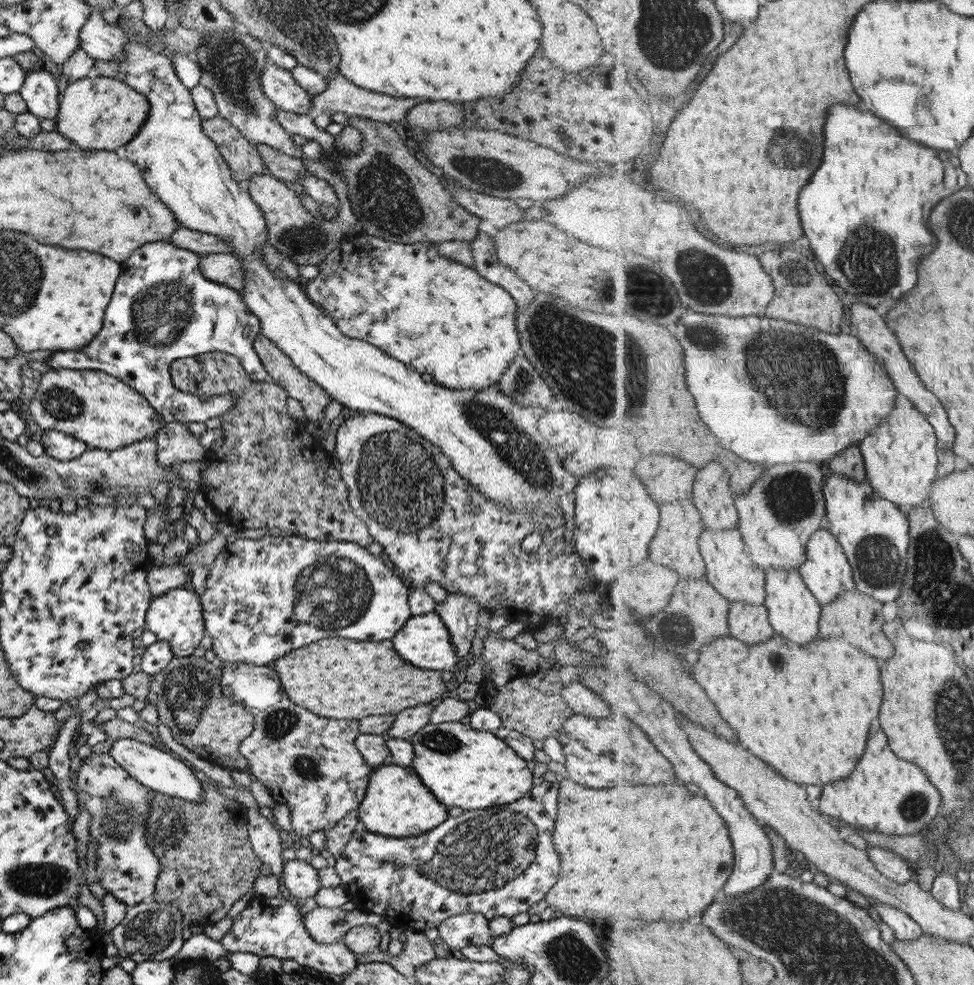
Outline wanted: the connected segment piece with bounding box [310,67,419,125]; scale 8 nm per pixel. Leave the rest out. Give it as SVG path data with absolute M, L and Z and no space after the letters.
M337 67L332 70L329 82L326 84L325 90L319 91L317 94L310 95L311 112L316 114L324 110L330 112L343 112L347 117L358 116L380 123L387 123L401 120L408 110L419 101L416 98L394 97L388 94L379 94L370 90L365 90L355 86L338 72Z

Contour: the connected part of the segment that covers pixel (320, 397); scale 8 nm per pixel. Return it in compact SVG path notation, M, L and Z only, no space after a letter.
M257 333L252 343L268 380L281 387L289 398L301 404L308 422L320 422L323 408L331 400L330 396L307 376L294 368L289 358L275 346L263 333Z

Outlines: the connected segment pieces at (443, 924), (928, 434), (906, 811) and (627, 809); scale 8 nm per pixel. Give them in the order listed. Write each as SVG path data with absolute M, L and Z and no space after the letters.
M461 912L442 920L437 926L438 938L450 952L457 952L465 946L487 944L491 931L487 919L478 912Z
M898 394L897 406L865 440L859 442L866 462L868 481L886 499L907 512L927 500L927 488L938 479L939 439L930 420L915 408L907 395Z
M875 720L867 754L861 758L855 774L825 785L820 795L819 811L823 816L839 819L854 830L909 836L923 833L933 824L943 807L942 793L930 776L916 762L899 758L891 752L889 740Z
M559 778L557 791L555 824L552 831L553 846L555 852L559 854L561 860L561 872L559 878L555 882L555 886L551 886L551 890L544 897L548 907L555 909L559 915L567 914L567 917L583 916L583 918L645 918L645 920L685 920L693 916L703 915L713 902L722 895L727 881L734 873L735 867L735 850L734 842L731 840L729 826L725 819L719 816L719 812L715 810L714 804L705 796L699 798L679 798L677 796L669 796L669 800L665 796L661 796L659 788L653 786L631 786L631 788L602 788L592 789L577 784L571 779Z

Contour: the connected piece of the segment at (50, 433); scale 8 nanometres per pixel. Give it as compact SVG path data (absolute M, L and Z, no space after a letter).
M44 430L40 438L44 454L59 461L77 458L88 446L77 438L67 436L56 430Z

